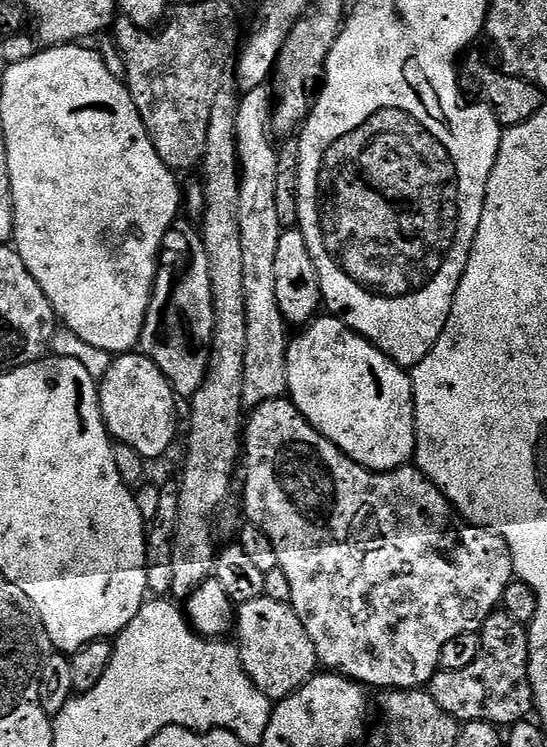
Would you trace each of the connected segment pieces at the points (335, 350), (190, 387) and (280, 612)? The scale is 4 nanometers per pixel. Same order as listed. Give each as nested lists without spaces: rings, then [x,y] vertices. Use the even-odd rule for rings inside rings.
[[[317,315],[301,332],[304,332],[301,336],[291,337],[288,346],[287,395],[296,409],[363,468],[392,472],[405,467],[416,454],[416,402],[411,375],[334,315]]]
[[[177,218],[168,227],[160,247],[160,263],[156,266],[156,281],[152,287],[150,306],[146,314],[140,344],[144,355],[156,363],[158,370],[166,374],[177,397],[190,398],[202,386],[210,366],[212,339],[214,338],[214,302],[210,290],[210,258],[206,258],[206,246],[199,227],[185,218]]]
[[[263,596],[254,602],[239,605],[234,616],[234,636],[237,636],[235,639],[240,649],[240,661],[246,674],[254,682],[254,686],[258,686],[258,690],[262,690],[262,694],[266,694],[273,702],[285,700],[290,693],[298,691],[317,671],[314,642],[310,642],[310,634],[306,634],[306,626],[302,626],[302,618],[298,618],[291,604],[274,602]]]

